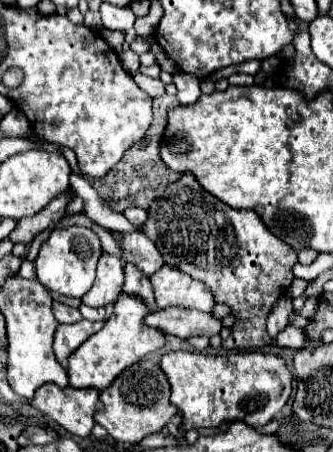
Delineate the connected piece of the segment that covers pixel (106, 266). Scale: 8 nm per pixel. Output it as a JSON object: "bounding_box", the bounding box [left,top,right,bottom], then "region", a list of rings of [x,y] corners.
{"bounding_box":[81,251,123,307],"region":[[[103,251],[103,255],[99,257],[99,263],[97,263],[95,283],[81,297],[81,301],[85,305],[91,305],[91,307],[103,307],[121,295],[121,283],[123,283],[121,259],[117,255]]]}

